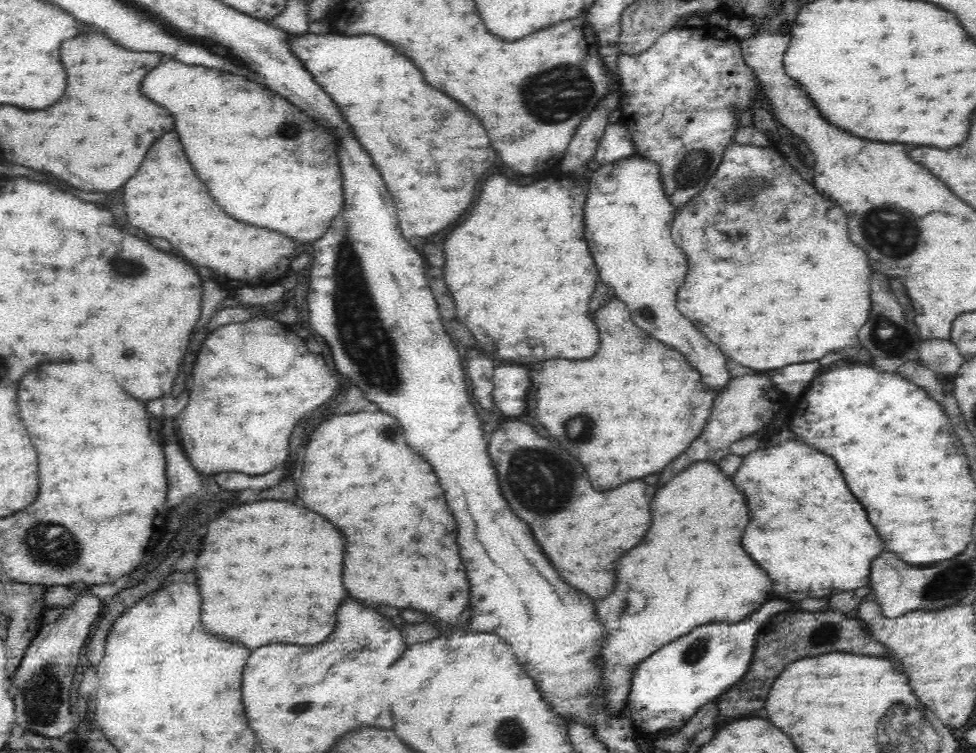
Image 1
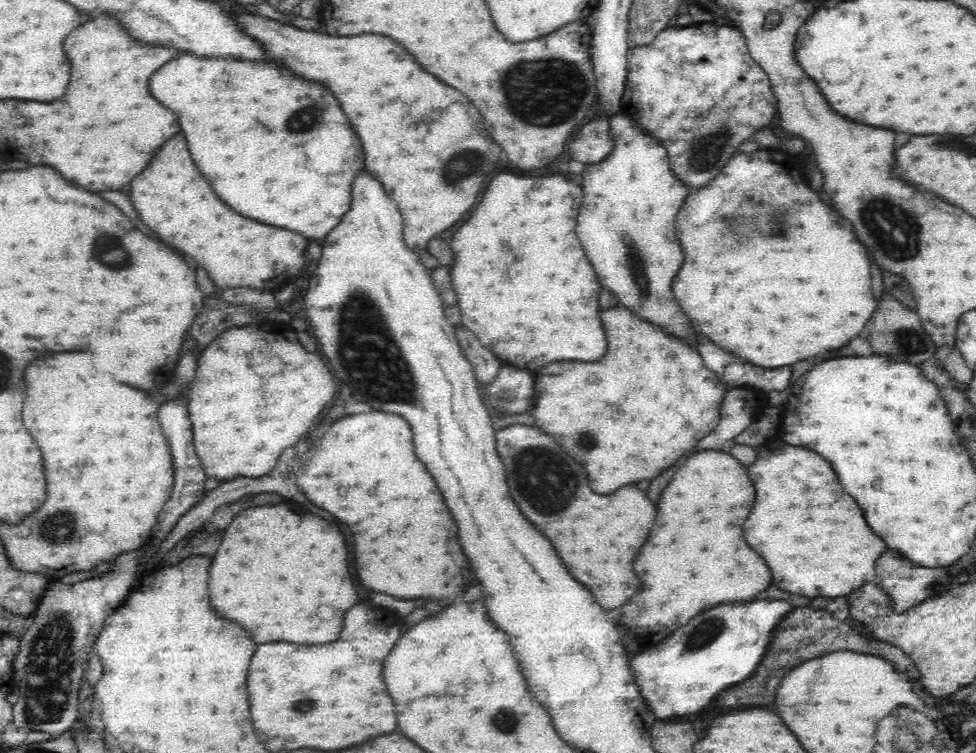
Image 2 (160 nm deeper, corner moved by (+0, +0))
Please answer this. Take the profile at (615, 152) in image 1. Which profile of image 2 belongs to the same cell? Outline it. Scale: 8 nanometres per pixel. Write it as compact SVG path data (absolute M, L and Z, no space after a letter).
M602 112L602 116L589 120L579 128L576 134L570 136L568 153L572 160L582 162L584 165L592 165L606 158L606 154L612 150L612 137L610 137L608 128L608 118L610 118L610 114L603 114Z

